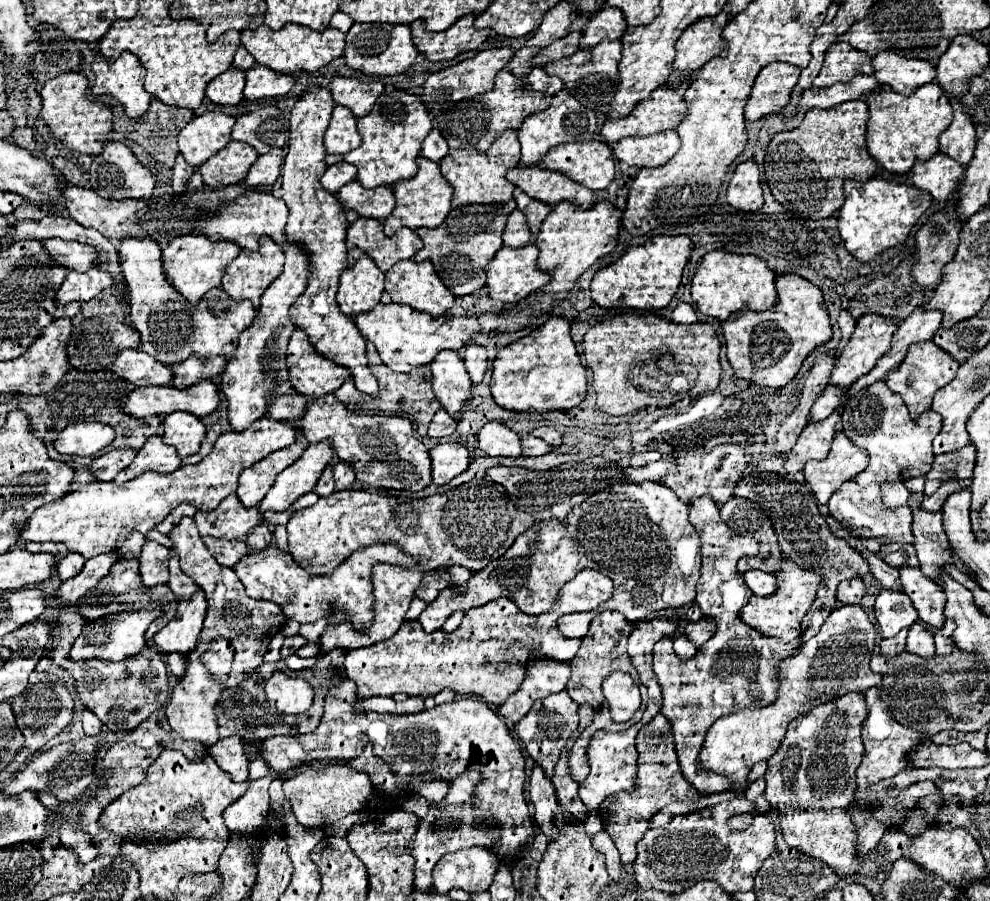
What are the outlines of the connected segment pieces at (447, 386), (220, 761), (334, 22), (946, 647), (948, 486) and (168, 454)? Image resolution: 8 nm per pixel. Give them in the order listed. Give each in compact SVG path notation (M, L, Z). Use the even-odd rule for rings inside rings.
M444 350L430 364L432 370L432 390L436 396L442 396L440 404L446 412L458 418L464 402L470 398L470 376L466 372L464 360L458 352Z
M230 736L224 740L218 740L214 746L210 746L210 756L216 760L216 764L230 774L234 782L244 782L248 778L248 758L246 758L246 744L238 736Z
M338 10L338 12L332 16L332 20L330 20L330 26L338 28L340 32L348 32L348 30L352 28L352 24L354 24L354 20L352 20L348 14L340 12L340 10Z
M940 630L934 634L934 638L936 638L936 654L950 654L956 648L954 638L952 636L950 638L944 638Z
M960 480L960 482L942 482L942 486L940 486L932 496L924 496L924 498L922 498L922 508L924 508L926 512L938 512L938 510L942 508L944 500L946 500L952 492L960 490L962 486L970 486L970 480Z
M150 436L144 444L144 448L140 448L140 452L136 454L134 462L124 468L122 472L118 472L118 476L114 478L114 482L120 486L128 480L132 480L134 476L146 472L146 470L154 470L154 472L174 472L176 468L180 468L180 456L176 454L176 448L164 444L164 440L160 436Z

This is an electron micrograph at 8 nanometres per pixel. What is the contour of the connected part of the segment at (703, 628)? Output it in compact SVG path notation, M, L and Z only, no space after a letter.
M702 616L698 622L686 622L686 626L684 626L684 634L686 634L686 638L688 640L692 640L694 642L694 646L696 648L700 648L704 642L708 642L712 636L714 636L714 632L716 632L716 622L712 620L712 618L708 618L708 616Z

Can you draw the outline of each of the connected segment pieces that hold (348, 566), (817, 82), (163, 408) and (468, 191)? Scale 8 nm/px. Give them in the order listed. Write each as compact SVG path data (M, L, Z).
M376 544L368 548L356 550L342 566L338 566L332 574L326 576L312 576L304 568L300 568L294 558L276 546L268 546L260 552L246 554L236 566L234 572L242 580L246 594L256 600L272 600L282 606L284 614L300 624L314 622L318 618L328 618L330 608L336 608L338 612L344 612L348 620L354 622L358 630L364 630L372 622L372 584L370 584L370 572L372 566L378 562L398 564L406 566L412 564L412 558L402 554L400 548L394 548L394 544Z
M836 42L828 48L822 70L814 78L814 86L824 88L824 86L832 86L836 82L850 82L852 78L856 78L860 74L866 74L866 76L874 74L870 56L852 48L846 42Z
M202 380L198 384L194 384L192 388L172 388L172 386L140 386L134 388L134 392L128 396L128 400L124 402L124 412L134 416L134 418L146 418L152 414L172 414L176 410L180 412L190 412L198 418L212 414L216 408L220 406L220 390L214 382L210 380Z
M512 130L502 132L502 136L498 136L486 152L476 152L474 148L450 150L450 154L444 156L444 160L440 162L440 170L444 178L454 186L452 208L458 208L462 204L508 202L512 198L514 184L506 178L506 170L518 166L518 158L520 158L520 142L516 132Z

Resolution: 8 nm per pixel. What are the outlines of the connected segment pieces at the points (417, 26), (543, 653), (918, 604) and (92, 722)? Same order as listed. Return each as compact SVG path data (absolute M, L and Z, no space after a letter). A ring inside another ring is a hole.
M462 16L452 24L452 28L448 28L448 32L428 32L424 20L412 22L410 28L416 48L432 62L452 60L466 50L476 50L490 36L488 28L478 30L474 26L474 16Z
M586 568L561 588L556 606L540 616L528 616L520 612L510 598L498 598L480 608L470 608L454 632L424 632L418 620L406 620L392 638L350 650L346 654L346 674L356 682L358 698L404 692L424 700L450 688L456 694L478 694L490 706L500 706L520 688L530 660L550 658L570 662L576 656L582 640L562 636L556 626L558 616L594 610L608 602L612 592L614 584L608 576Z
M900 568L900 582L904 592L910 596L918 616L934 626L942 628L944 624L944 592L934 580L928 580L918 568Z
M86 710L82 722L84 722L84 732L86 732L86 734L100 734L102 722L100 722L100 718L96 718L92 712Z

